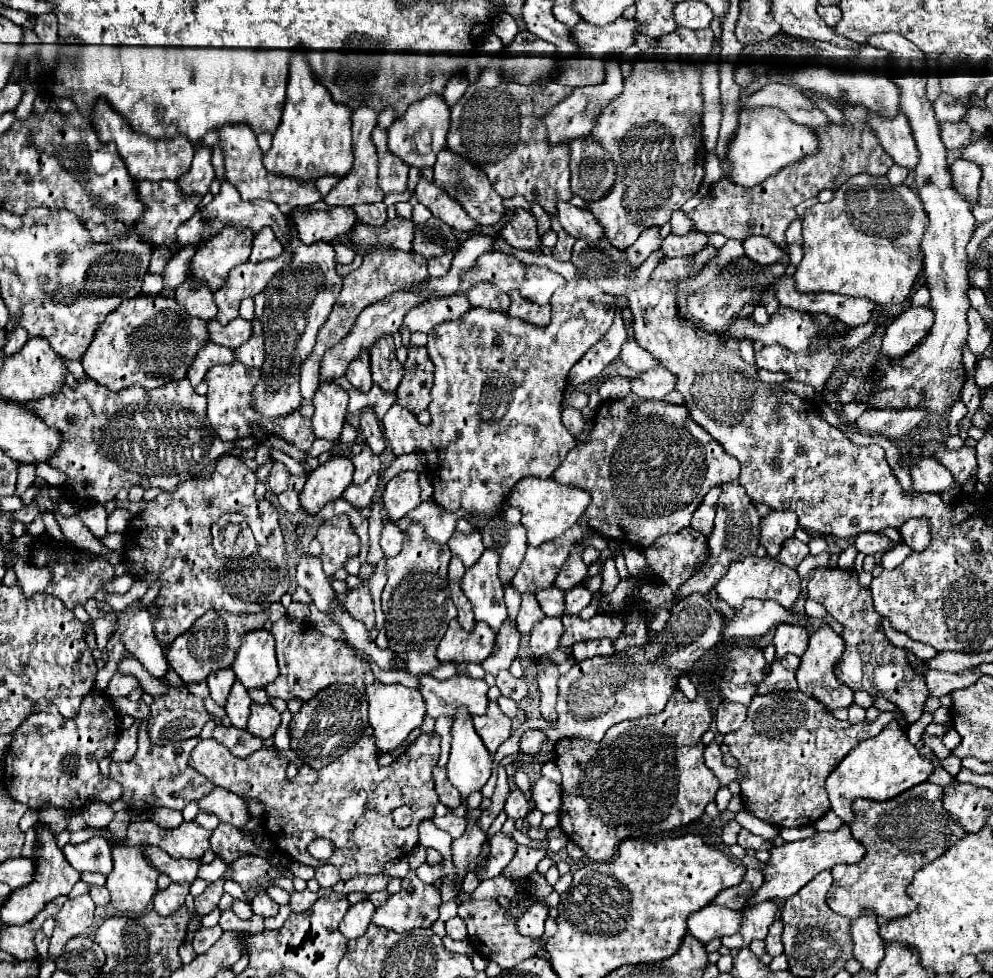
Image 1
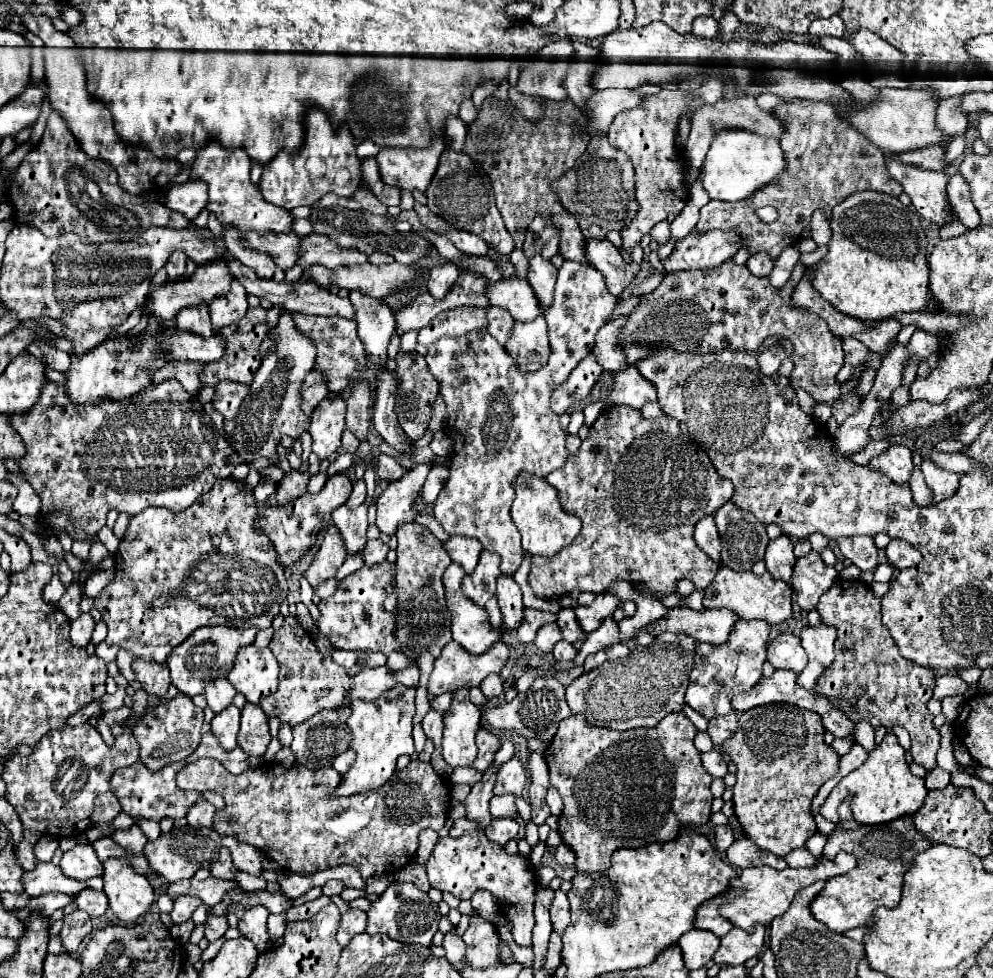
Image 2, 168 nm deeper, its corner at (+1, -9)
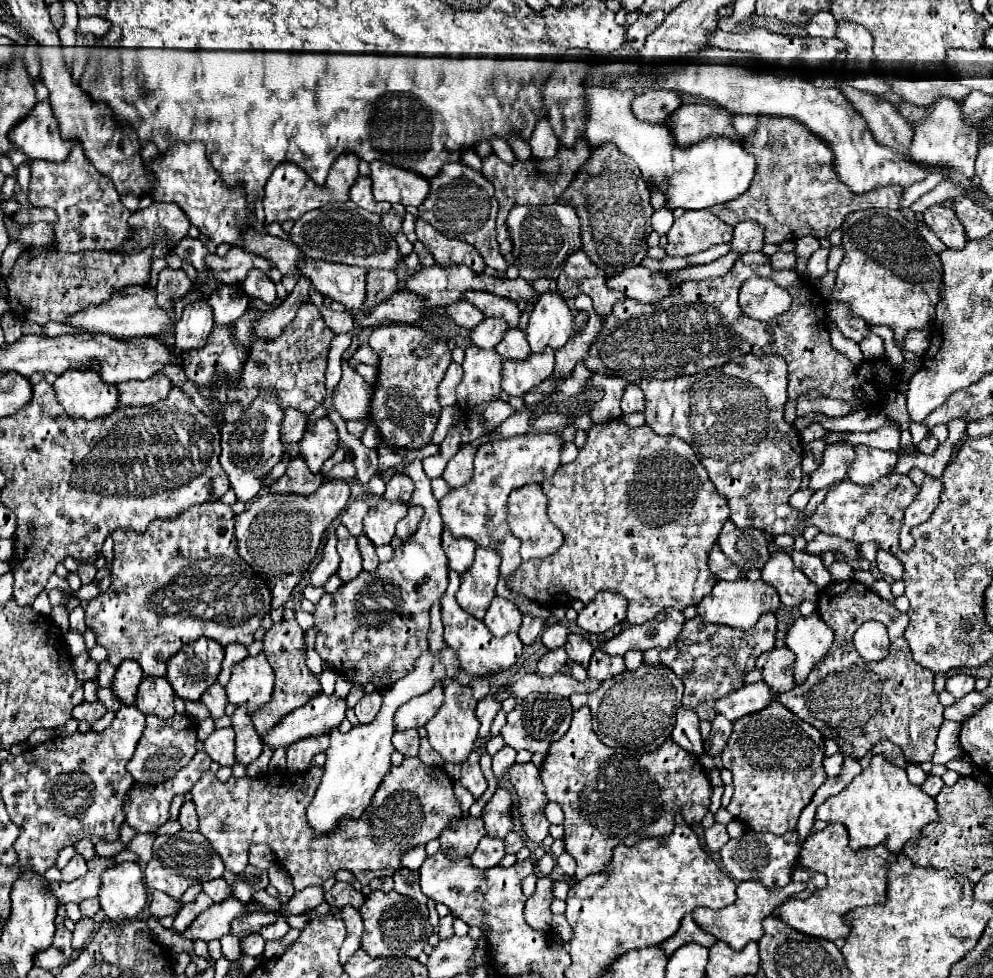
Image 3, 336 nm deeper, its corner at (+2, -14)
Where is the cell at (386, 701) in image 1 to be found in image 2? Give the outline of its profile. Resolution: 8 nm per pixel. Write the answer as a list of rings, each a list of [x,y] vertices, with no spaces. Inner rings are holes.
[[[402,684],[390,688],[382,698],[374,702],[354,700],[350,702],[350,718],[346,720],[346,728],[350,732],[350,748],[356,752],[354,764],[342,774],[340,784],[334,790],[334,796],[350,796],[364,794],[382,786],[396,770],[396,760],[402,754],[414,754],[412,740],[412,718],[414,718],[414,694],[416,688],[406,688]]]

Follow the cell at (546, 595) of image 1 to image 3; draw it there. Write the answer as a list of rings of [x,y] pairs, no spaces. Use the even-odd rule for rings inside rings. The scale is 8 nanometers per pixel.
[[[569,633],[567,643],[565,643],[565,651],[567,651],[571,661],[577,661],[577,663],[581,663],[585,667],[587,667],[591,655],[593,655],[591,643],[583,635],[579,635],[579,633]]]

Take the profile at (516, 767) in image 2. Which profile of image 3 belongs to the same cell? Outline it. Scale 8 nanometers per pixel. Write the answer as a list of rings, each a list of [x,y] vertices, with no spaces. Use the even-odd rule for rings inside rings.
[[[499,787],[483,809],[483,821],[485,821],[487,835],[505,837],[513,829],[511,805],[513,805],[511,791],[505,787]]]

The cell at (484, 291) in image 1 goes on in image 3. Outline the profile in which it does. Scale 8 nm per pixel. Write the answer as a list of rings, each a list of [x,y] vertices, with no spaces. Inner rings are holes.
[[[507,329],[495,349],[503,359],[525,359],[531,353],[527,337],[521,329]]]

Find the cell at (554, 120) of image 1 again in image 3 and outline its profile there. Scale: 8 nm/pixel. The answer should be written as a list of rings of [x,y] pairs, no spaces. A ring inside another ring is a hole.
[[[643,91],[631,103],[633,115],[649,123],[665,123],[677,107],[681,107],[681,99],[673,91]]]

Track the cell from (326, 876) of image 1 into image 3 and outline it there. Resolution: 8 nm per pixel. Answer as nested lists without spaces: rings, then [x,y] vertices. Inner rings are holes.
[[[335,883],[331,891],[325,893],[325,901],[335,907],[335,909],[341,909],[345,905],[351,905],[355,909],[361,907],[361,903],[365,903],[365,895],[361,891],[357,891],[353,885],[349,883]]]

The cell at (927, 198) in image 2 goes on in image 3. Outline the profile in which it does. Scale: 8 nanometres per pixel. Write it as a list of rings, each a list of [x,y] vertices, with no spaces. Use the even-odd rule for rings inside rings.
[[[931,205],[923,211],[923,219],[947,247],[957,249],[965,245],[967,237],[953,209],[947,209],[943,205]]]

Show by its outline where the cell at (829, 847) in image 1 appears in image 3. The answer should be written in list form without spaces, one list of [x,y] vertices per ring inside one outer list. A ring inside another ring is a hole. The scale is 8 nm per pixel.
[[[743,881],[737,885],[737,899],[735,903],[723,907],[723,909],[707,909],[707,907],[699,907],[693,911],[693,919],[701,925],[701,929],[709,931],[711,935],[715,935],[719,941],[725,941],[727,945],[731,945],[733,949],[743,949],[749,941],[759,941],[763,935],[763,919],[777,907],[781,905],[785,899],[789,899],[791,895],[803,891],[807,887],[807,883],[795,883],[791,881],[785,887],[775,887],[775,889],[767,889],[765,885],[761,885],[759,881]]]

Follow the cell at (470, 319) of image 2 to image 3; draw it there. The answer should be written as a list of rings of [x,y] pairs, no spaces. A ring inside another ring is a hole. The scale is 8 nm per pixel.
[[[485,317],[479,325],[475,325],[469,331],[469,341],[477,347],[485,347],[485,349],[493,349],[499,341],[501,335],[505,333],[507,323],[499,317]]]

